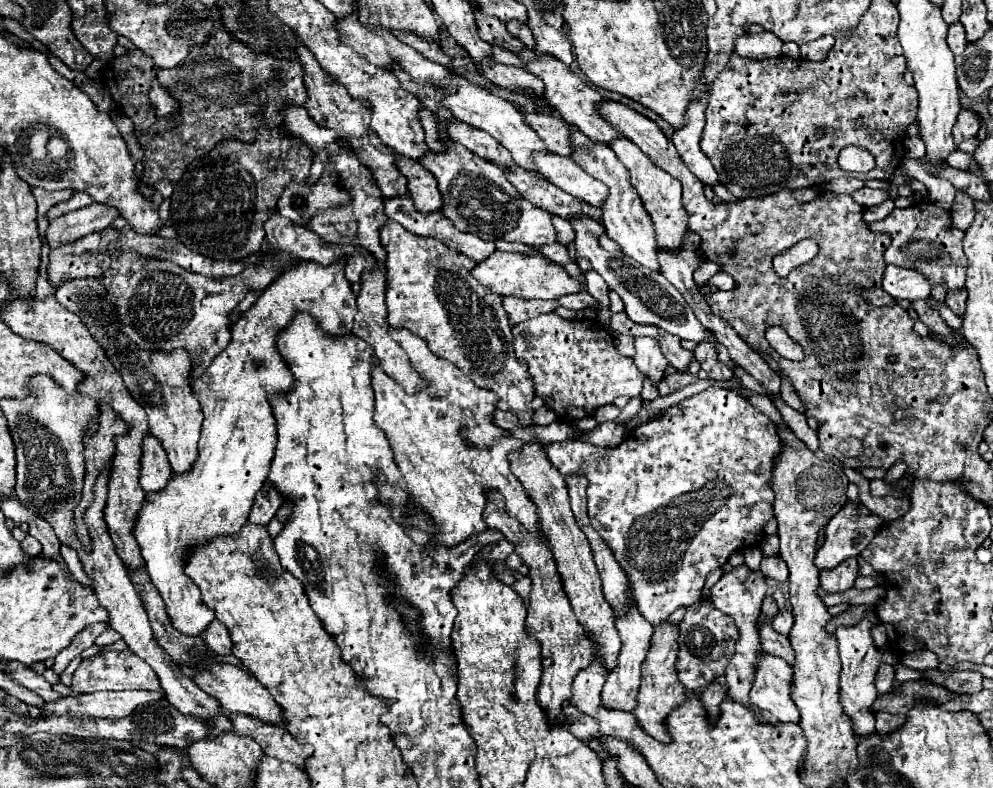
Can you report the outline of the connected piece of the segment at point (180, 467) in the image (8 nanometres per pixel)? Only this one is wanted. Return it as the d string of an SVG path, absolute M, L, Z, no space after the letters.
M80 278L62 284L56 290L58 302L80 316L84 326L92 332L92 336L100 342L100 346L110 356L110 362L136 398L136 402L146 410L150 434L154 434L162 448L168 454L168 462L174 474L186 474L192 470L192 464L198 458L198 438L202 428L202 406L198 398L192 394L188 376L192 370L188 352L140 352L118 328L116 328L116 306L104 296L104 288L100 288L100 280L96 278Z

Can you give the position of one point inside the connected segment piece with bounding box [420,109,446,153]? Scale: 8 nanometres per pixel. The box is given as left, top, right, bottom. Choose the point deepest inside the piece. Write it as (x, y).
(429, 122)

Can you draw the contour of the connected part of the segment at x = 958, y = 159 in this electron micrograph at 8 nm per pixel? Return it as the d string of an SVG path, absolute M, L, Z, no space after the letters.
M957 150L948 157L947 163L954 168L968 170L971 159L972 154Z

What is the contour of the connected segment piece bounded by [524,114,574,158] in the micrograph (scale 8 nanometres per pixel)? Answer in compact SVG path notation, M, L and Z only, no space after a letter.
M526 114L524 116L532 128L536 128L536 134L548 144L548 148L560 156L570 158L574 152L574 146L570 142L570 130L564 120L558 116L546 116L546 114Z

